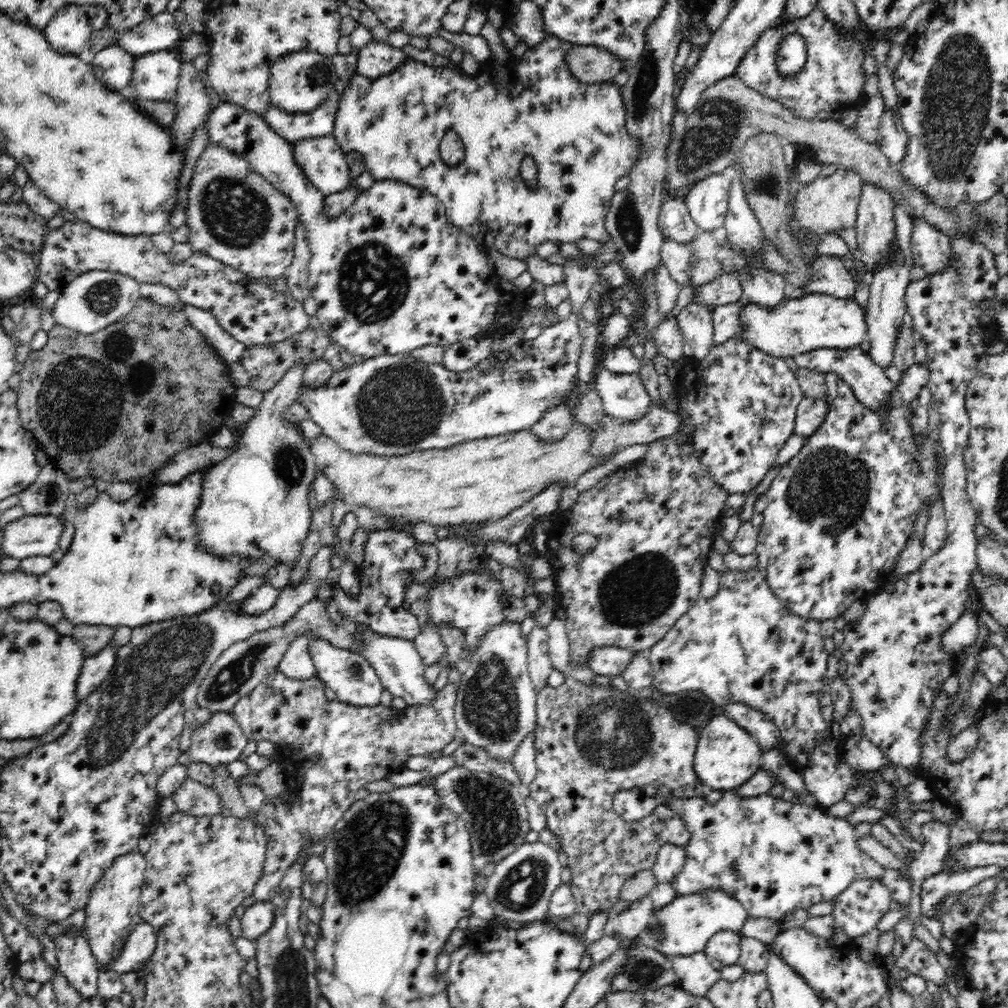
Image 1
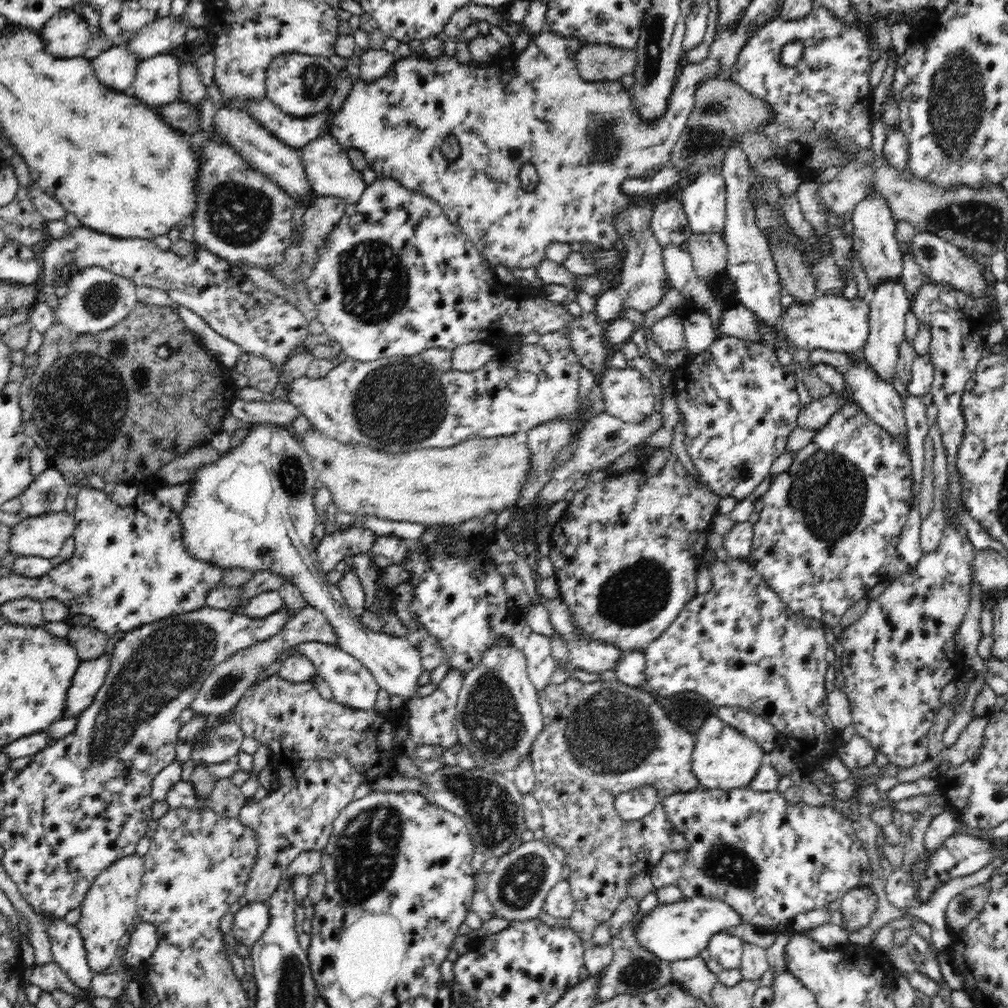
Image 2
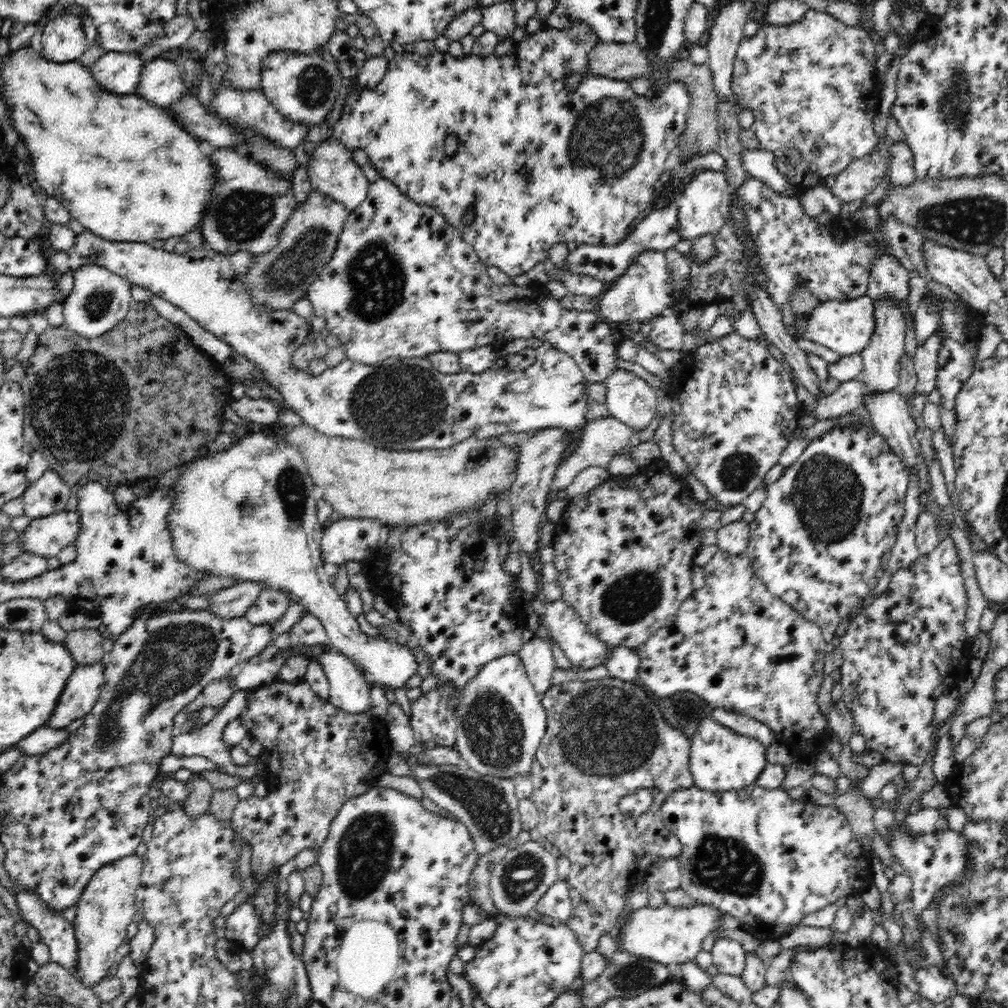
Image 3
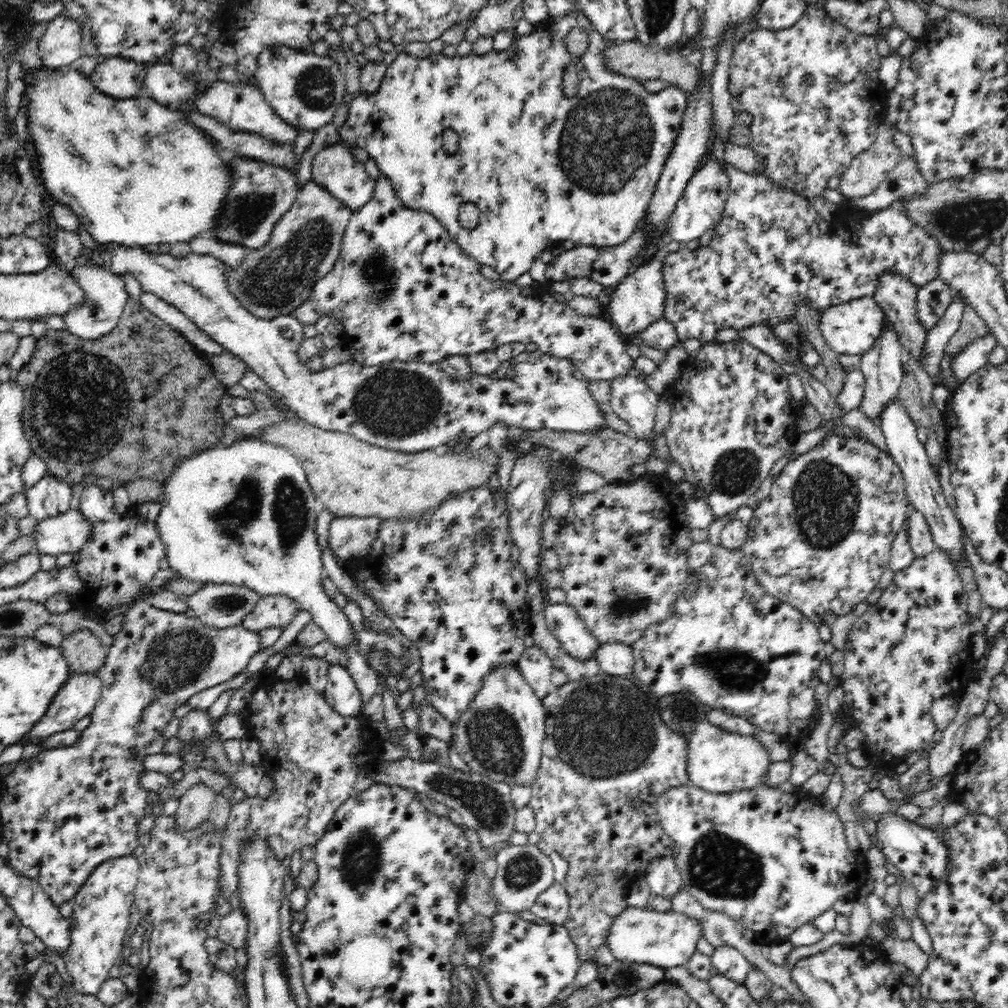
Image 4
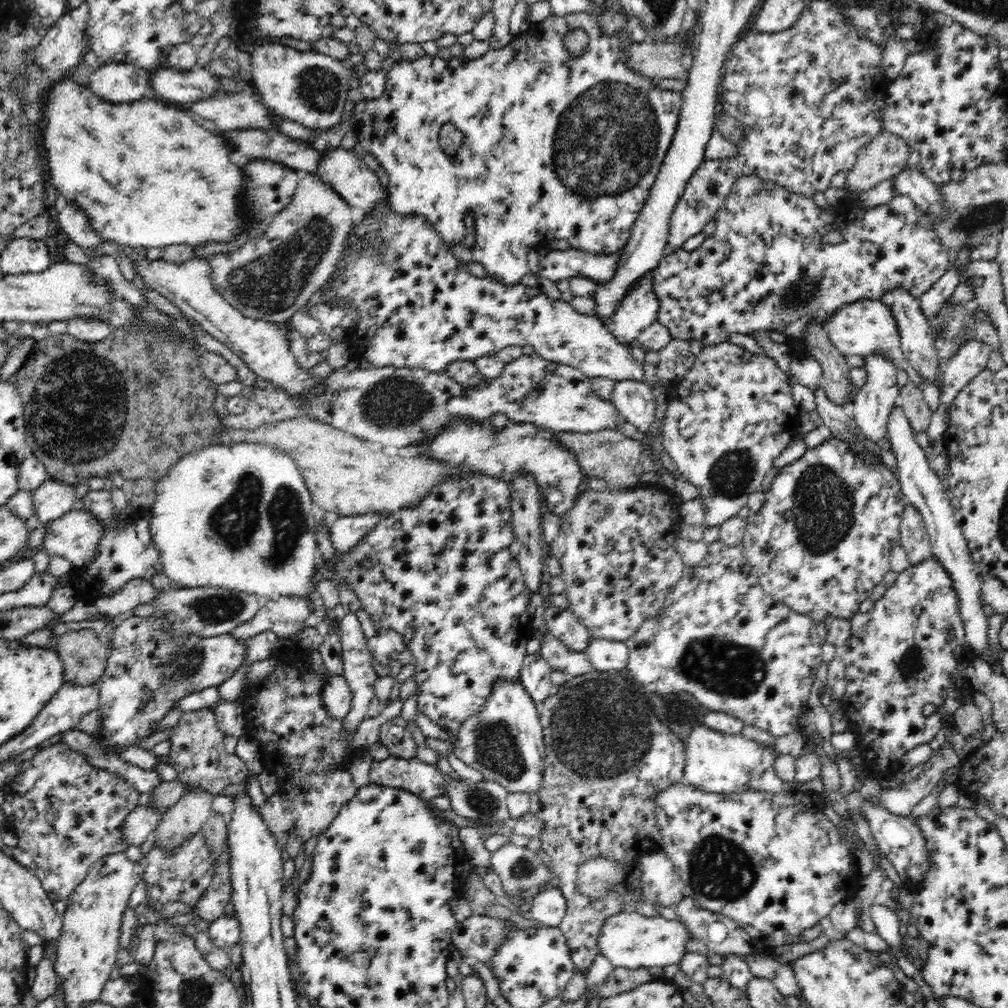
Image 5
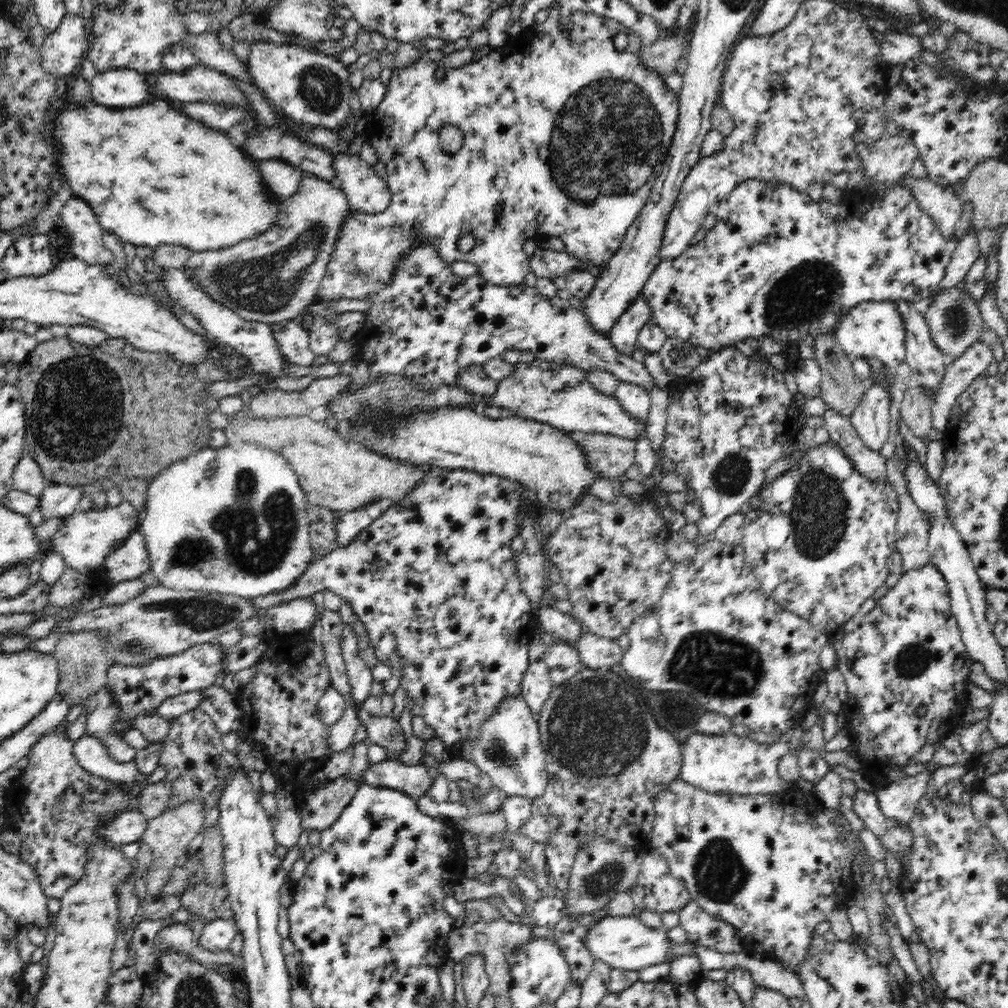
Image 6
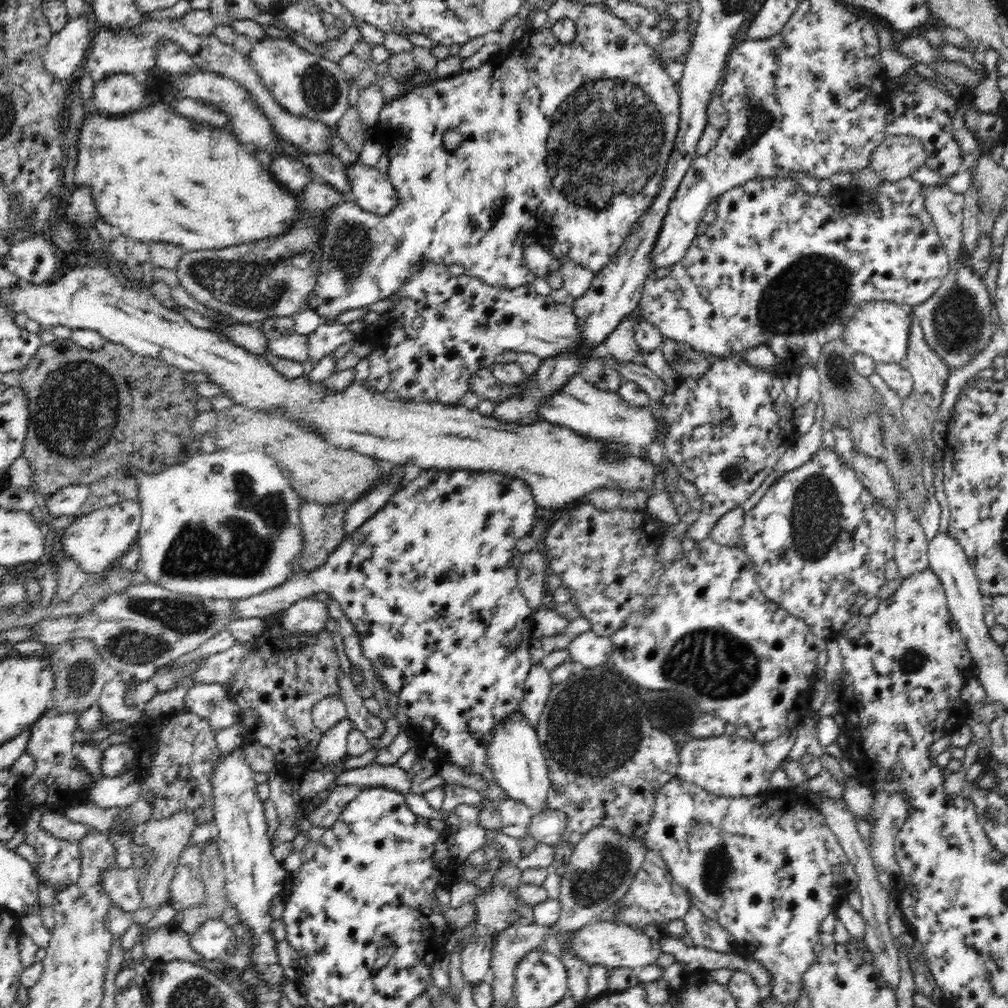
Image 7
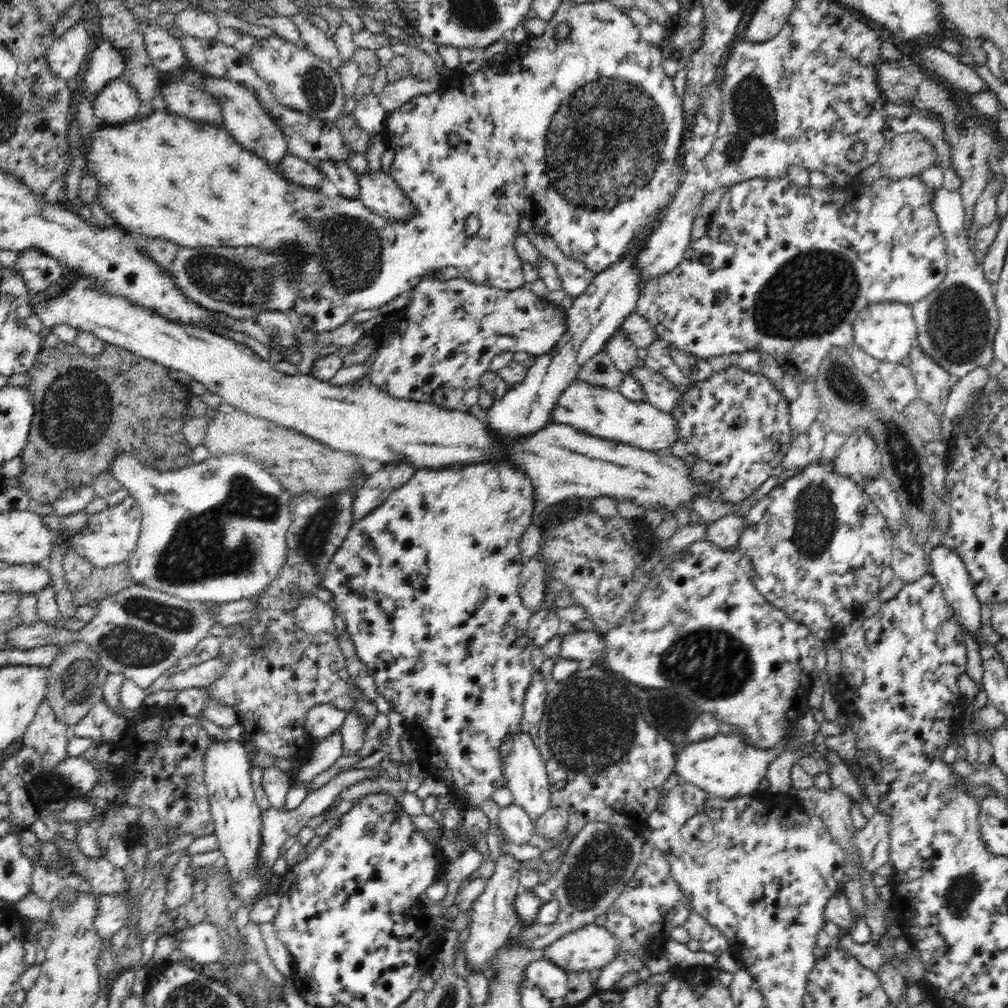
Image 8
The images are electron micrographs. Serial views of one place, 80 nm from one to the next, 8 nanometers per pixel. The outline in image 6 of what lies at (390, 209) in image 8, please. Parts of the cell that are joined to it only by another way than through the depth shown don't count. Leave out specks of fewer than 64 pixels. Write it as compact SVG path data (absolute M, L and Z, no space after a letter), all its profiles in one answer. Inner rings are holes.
M338 154L334 157L337 186L344 191L354 211L368 214L383 213L392 202L387 180L356 155Z

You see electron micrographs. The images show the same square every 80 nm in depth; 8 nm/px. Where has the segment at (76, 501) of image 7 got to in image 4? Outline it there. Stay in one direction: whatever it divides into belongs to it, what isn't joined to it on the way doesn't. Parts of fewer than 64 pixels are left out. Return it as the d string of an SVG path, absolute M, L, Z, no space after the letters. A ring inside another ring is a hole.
M50 474L24 492L28 500L29 516L39 522L60 516L70 510L72 486Z

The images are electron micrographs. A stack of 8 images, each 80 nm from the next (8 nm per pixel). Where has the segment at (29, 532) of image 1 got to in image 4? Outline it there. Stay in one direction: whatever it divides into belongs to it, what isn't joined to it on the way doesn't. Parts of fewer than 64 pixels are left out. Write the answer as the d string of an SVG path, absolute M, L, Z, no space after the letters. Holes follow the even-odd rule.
M68 510L60 516L39 522L33 532L36 535L35 552L59 556L76 556L92 538L92 525L79 510Z

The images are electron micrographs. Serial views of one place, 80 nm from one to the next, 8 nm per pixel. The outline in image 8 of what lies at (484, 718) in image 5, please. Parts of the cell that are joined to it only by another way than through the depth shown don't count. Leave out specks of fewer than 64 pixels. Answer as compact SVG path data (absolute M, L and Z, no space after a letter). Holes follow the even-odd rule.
M526 732L518 733L510 737L505 745L501 746L501 755L506 766L504 768L506 785L512 791L516 805L524 809L532 824L536 826L537 820L544 816L546 810L551 807L551 784L548 783L547 769L544 766L542 757L540 757L540 751L536 748L535 739L532 739Z

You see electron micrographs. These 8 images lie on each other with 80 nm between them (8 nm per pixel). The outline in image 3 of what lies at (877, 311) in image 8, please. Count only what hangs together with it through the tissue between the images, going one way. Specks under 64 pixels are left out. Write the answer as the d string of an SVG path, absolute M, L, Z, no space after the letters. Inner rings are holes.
M866 295L854 300L819 302L809 319L805 320L805 327L800 325L800 321L797 325L801 328L806 340L818 342L843 357L860 354L868 346L876 328L875 320L875 300Z

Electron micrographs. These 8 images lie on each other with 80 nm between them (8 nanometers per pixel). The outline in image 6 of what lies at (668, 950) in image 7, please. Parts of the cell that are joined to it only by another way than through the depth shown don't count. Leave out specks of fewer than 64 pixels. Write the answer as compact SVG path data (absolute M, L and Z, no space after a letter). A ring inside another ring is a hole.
M696 945L690 954L700 960L700 967L708 970L724 969L746 970L757 988L766 988L784 994L786 997L805 997L804 988L797 974L792 970L781 968L776 961L750 950L739 953L723 953Z

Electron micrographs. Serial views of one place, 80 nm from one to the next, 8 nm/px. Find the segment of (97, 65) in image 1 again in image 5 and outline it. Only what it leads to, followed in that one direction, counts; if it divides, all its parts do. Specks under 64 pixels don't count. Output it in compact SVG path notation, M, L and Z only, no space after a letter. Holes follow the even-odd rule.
M106 63L90 75L94 95L114 104L144 99L149 87L149 72L133 64Z

